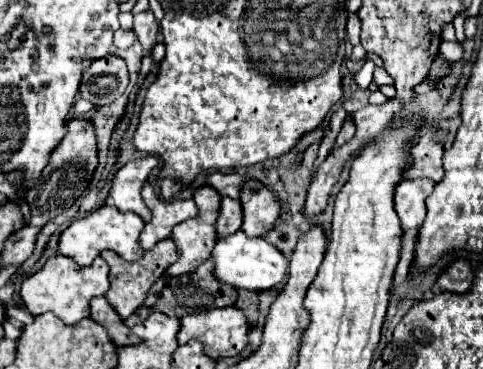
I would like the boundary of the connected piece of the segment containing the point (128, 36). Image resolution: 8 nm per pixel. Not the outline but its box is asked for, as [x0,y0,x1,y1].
[115,28,137,48]

